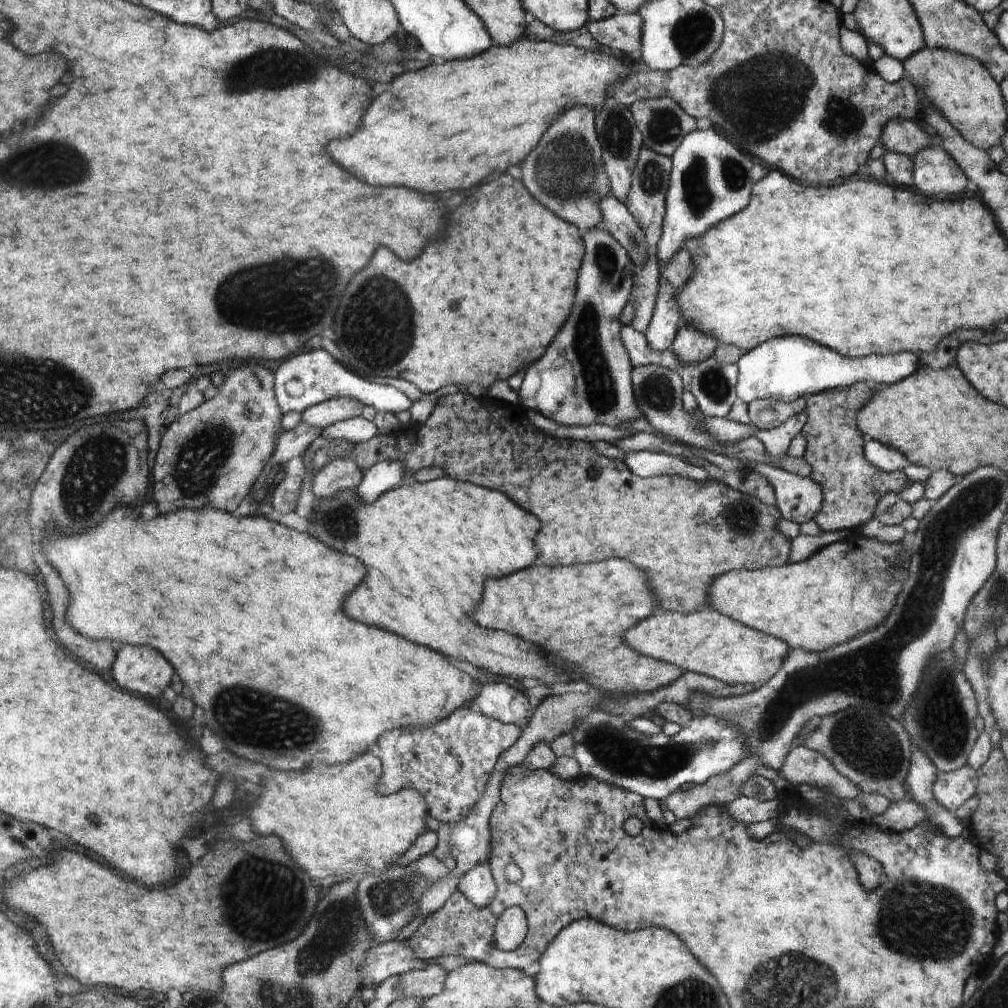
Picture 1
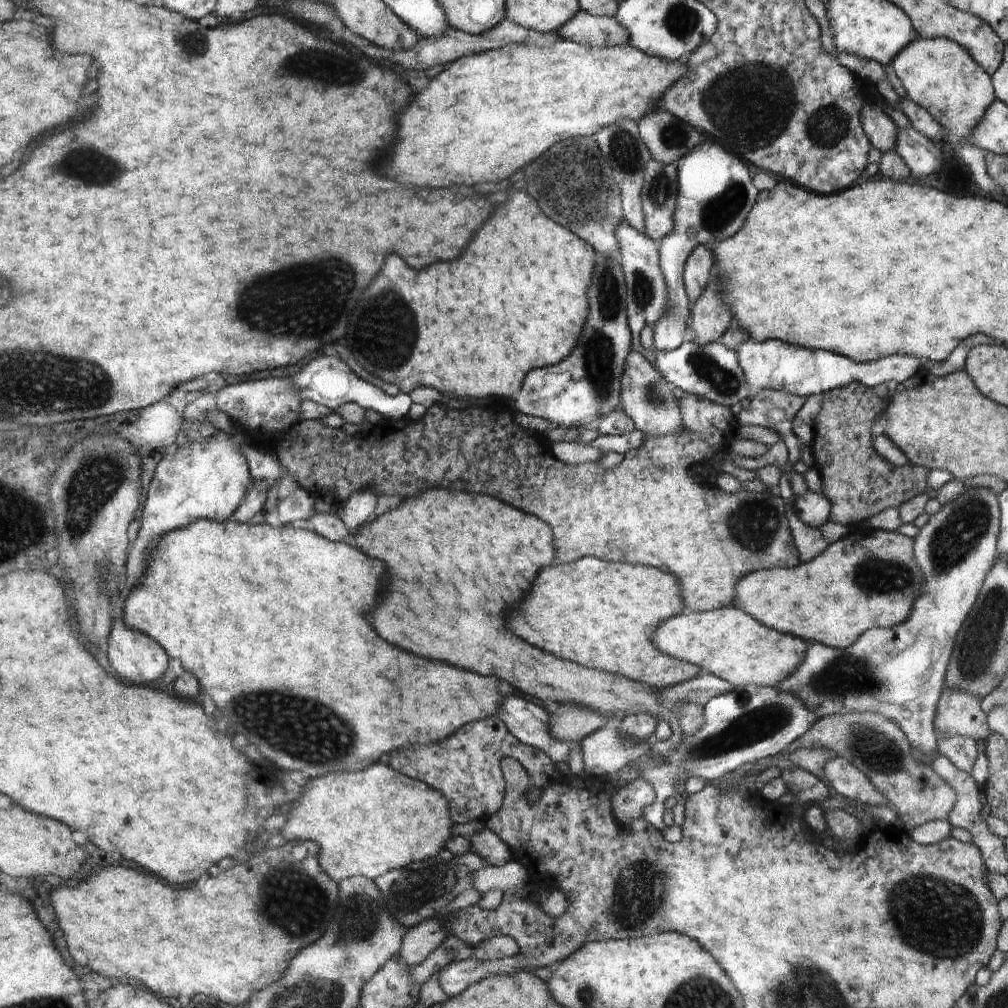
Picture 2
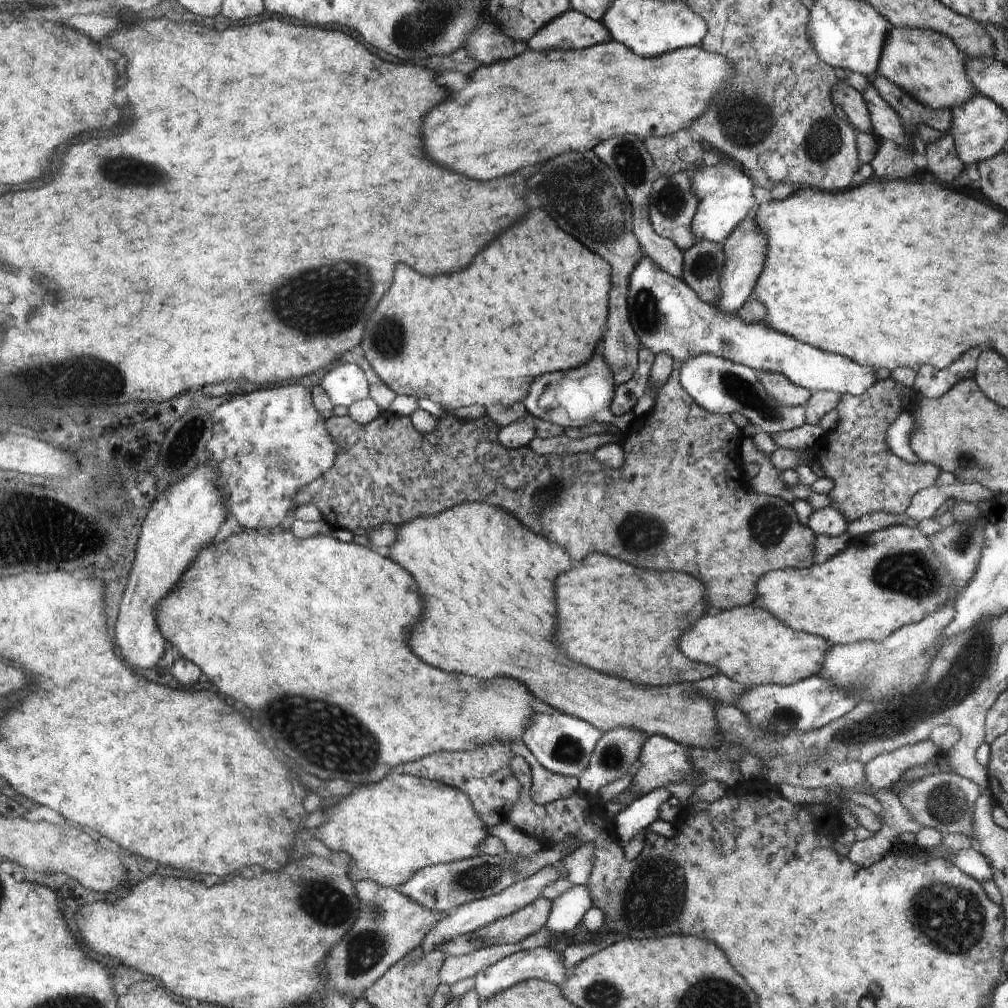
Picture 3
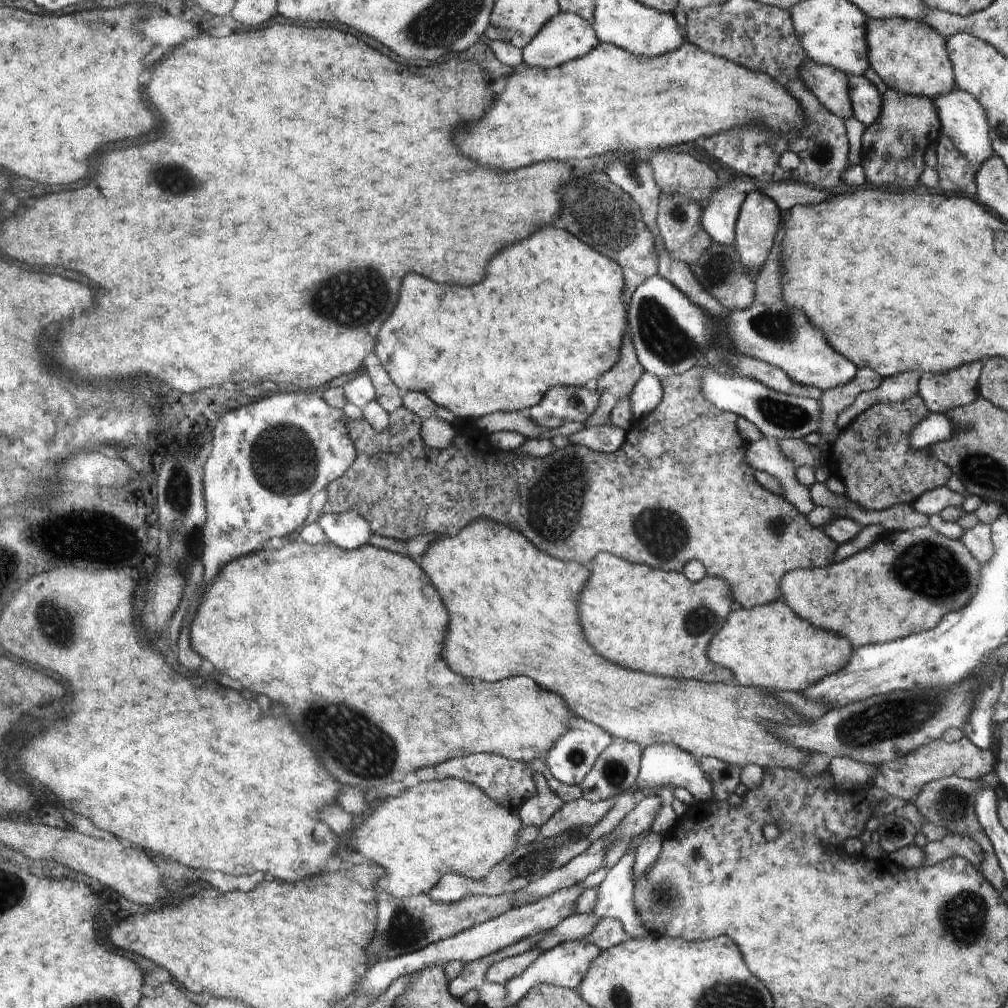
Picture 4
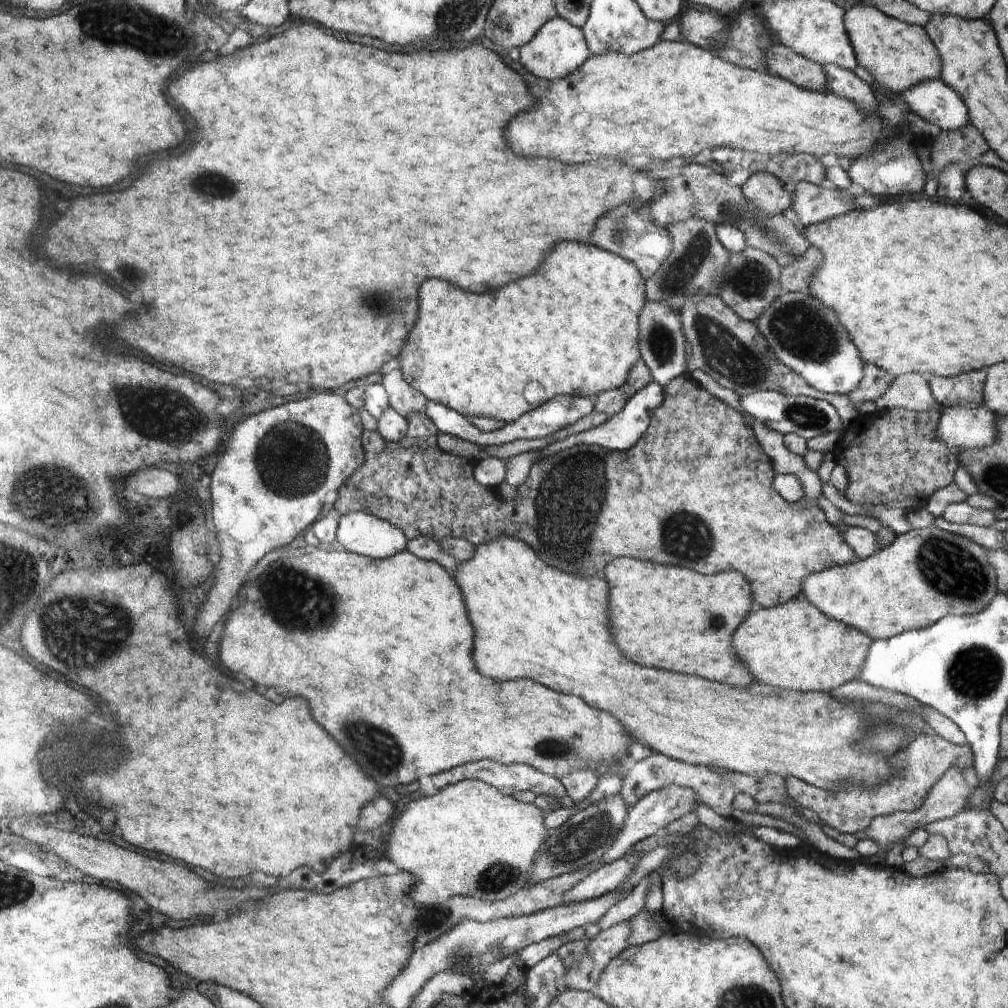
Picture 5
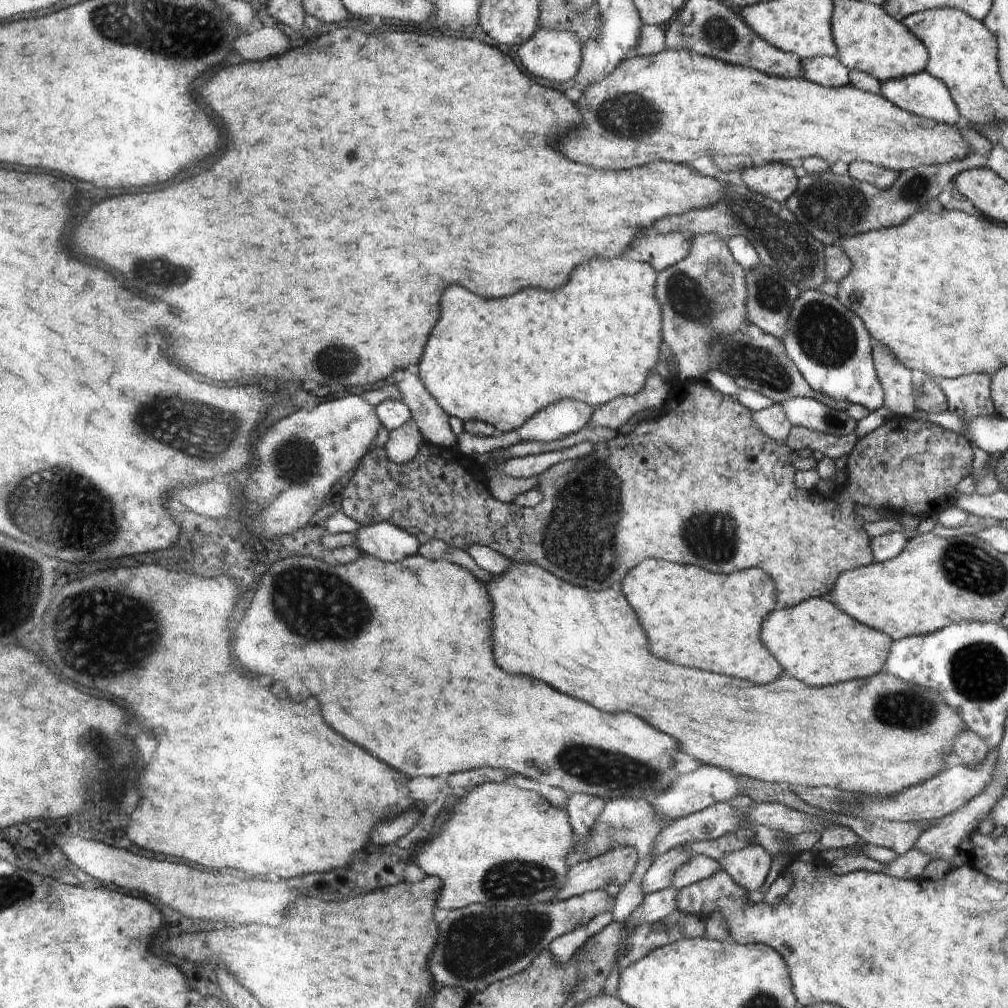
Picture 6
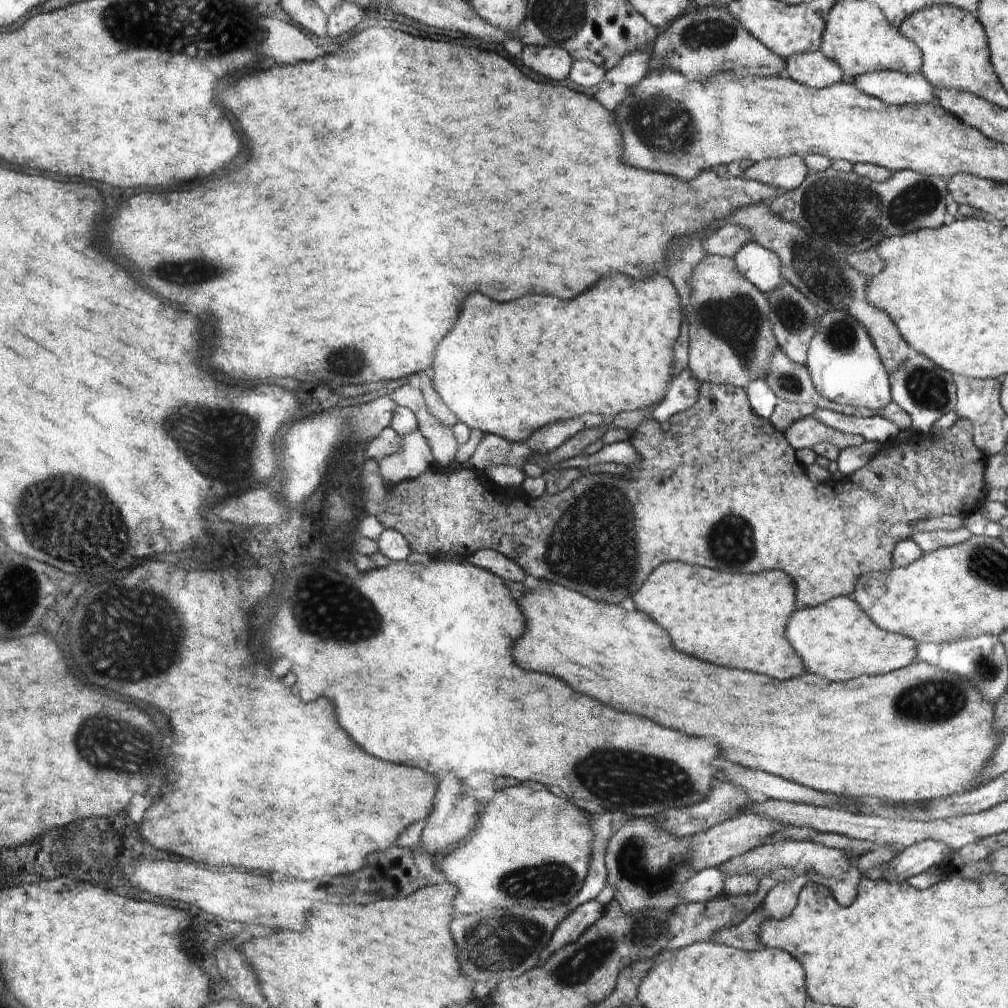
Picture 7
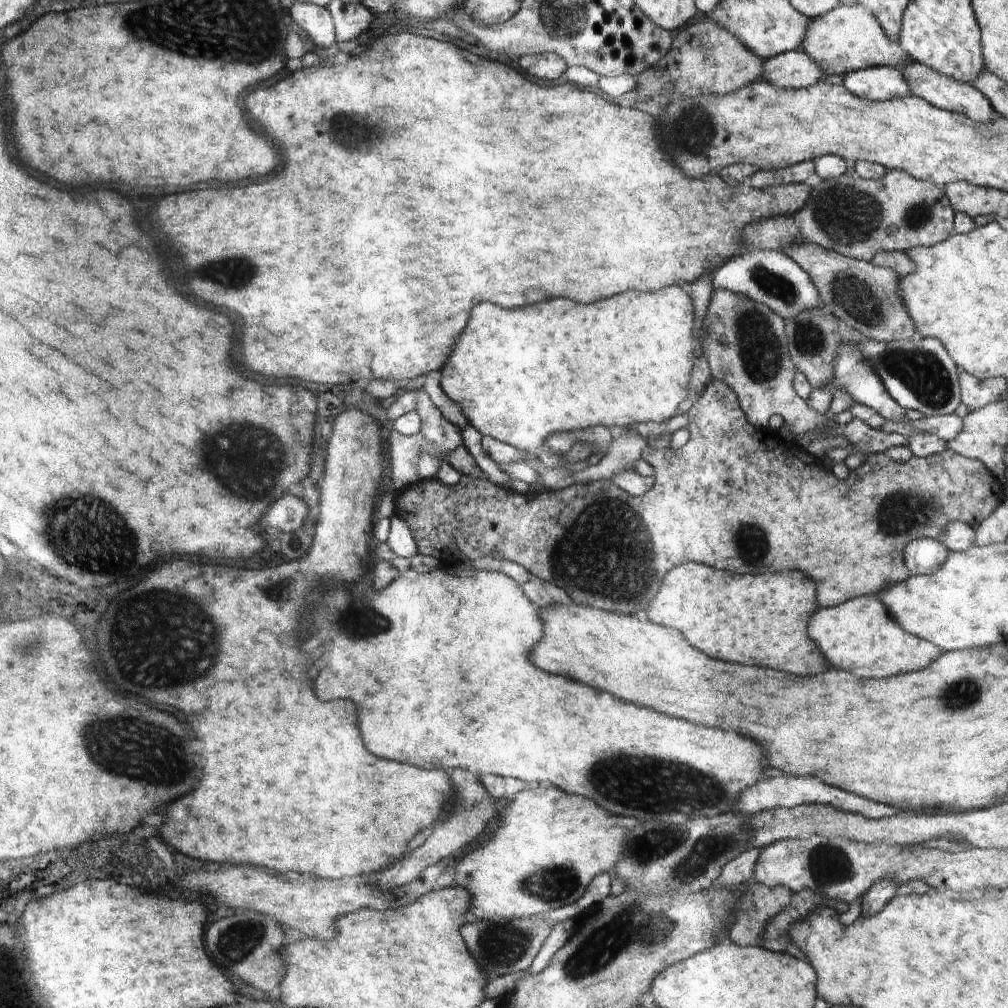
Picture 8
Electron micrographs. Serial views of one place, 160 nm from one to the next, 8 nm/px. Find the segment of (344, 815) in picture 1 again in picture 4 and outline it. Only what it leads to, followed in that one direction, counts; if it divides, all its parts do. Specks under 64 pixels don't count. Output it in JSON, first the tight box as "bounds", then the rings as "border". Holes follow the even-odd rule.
{"bounds":[350,779,522,899],"border":[[[444,779],[430,782],[421,781],[418,786],[407,789],[404,794],[397,798],[390,797],[380,800],[380,802],[375,802],[373,808],[374,812],[372,816],[364,824],[354,827],[350,841],[352,844],[355,844],[355,852],[362,854],[364,858],[373,860],[374,865],[386,869],[387,874],[382,879],[378,878],[378,882],[374,884],[374,888],[380,892],[387,892],[392,896],[403,899],[409,896],[428,895],[437,886],[439,881],[449,873],[456,873],[475,881],[484,879],[498,864],[502,864],[502,860],[506,860],[516,850],[518,830],[522,828],[522,820],[518,818],[518,812],[512,812],[512,816],[510,816],[510,812],[506,810],[504,805],[495,803],[495,800],[491,799],[485,792],[482,792],[481,788],[478,788],[475,784],[470,784],[468,781],[458,779]]]}

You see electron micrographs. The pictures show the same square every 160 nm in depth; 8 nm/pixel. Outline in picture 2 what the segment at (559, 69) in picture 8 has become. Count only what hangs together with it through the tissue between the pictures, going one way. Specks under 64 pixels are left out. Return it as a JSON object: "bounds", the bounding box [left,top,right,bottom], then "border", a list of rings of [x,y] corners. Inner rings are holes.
{"bounds":[557,10,630,47],"border":[[[580,10],[568,23],[557,30],[564,40],[587,47],[610,47],[630,44],[626,29],[614,17],[591,15]]]}

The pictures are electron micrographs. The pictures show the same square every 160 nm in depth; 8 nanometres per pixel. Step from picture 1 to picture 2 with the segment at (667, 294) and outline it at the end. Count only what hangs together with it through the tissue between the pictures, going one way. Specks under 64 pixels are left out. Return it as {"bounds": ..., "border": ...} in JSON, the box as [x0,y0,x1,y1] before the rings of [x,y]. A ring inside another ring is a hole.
{"bounds":[653,137,761,353],"border":[[[708,137],[677,160],[676,165],[679,194],[674,214],[675,231],[657,242],[661,268],[669,286],[669,306],[663,318],[653,326],[653,346],[665,353],[676,350],[688,338],[692,305],[685,291],[684,272],[689,256],[702,244],[716,244],[736,235],[761,194],[754,184],[750,164],[746,164],[741,156],[722,148],[721,142]]]}

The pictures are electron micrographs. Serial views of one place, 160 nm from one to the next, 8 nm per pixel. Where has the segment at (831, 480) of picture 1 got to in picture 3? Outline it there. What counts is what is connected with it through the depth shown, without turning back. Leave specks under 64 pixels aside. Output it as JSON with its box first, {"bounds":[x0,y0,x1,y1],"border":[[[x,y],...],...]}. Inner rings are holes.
{"bounds":[812,378,942,525],"border":[[[891,378],[875,382],[864,395],[854,396],[844,393],[835,408],[839,416],[837,427],[823,432],[812,447],[813,456],[821,460],[826,477],[834,481],[834,488],[828,492],[832,497],[832,506],[841,511],[851,525],[861,516],[876,511],[904,513],[916,492],[936,484],[936,479],[942,472],[937,465],[920,460],[910,464],[890,450],[886,442],[886,433],[900,414],[900,404],[902,404],[900,392],[896,390]]]}

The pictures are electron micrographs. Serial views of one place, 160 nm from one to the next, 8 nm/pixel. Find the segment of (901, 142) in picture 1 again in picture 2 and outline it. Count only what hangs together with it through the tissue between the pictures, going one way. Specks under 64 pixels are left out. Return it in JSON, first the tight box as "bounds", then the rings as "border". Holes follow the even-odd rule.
{"bounds":[861,102,897,152],"border":[[[876,102],[866,103],[861,108],[861,123],[870,135],[874,148],[886,152],[895,148],[897,126]]]}

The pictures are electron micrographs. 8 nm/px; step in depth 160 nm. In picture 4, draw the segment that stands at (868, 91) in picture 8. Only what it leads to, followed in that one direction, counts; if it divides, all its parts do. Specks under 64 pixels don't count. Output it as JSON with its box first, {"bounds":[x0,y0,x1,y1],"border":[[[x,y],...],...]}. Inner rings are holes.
{"bounds":[931,87,994,169],"border":[[[955,87],[948,94],[936,96],[931,100],[934,100],[936,110],[938,110],[941,134],[954,144],[956,150],[968,160],[973,169],[977,169],[994,154],[989,117],[986,116],[986,110],[982,108],[982,104],[976,100],[976,96]]]}

